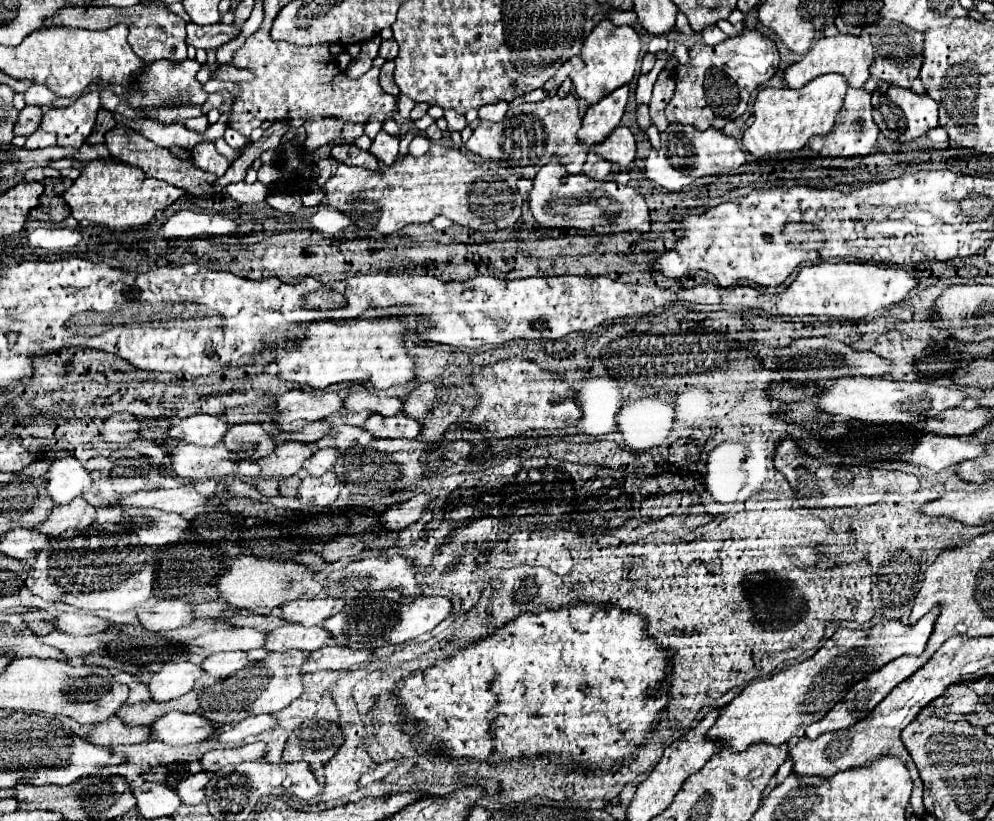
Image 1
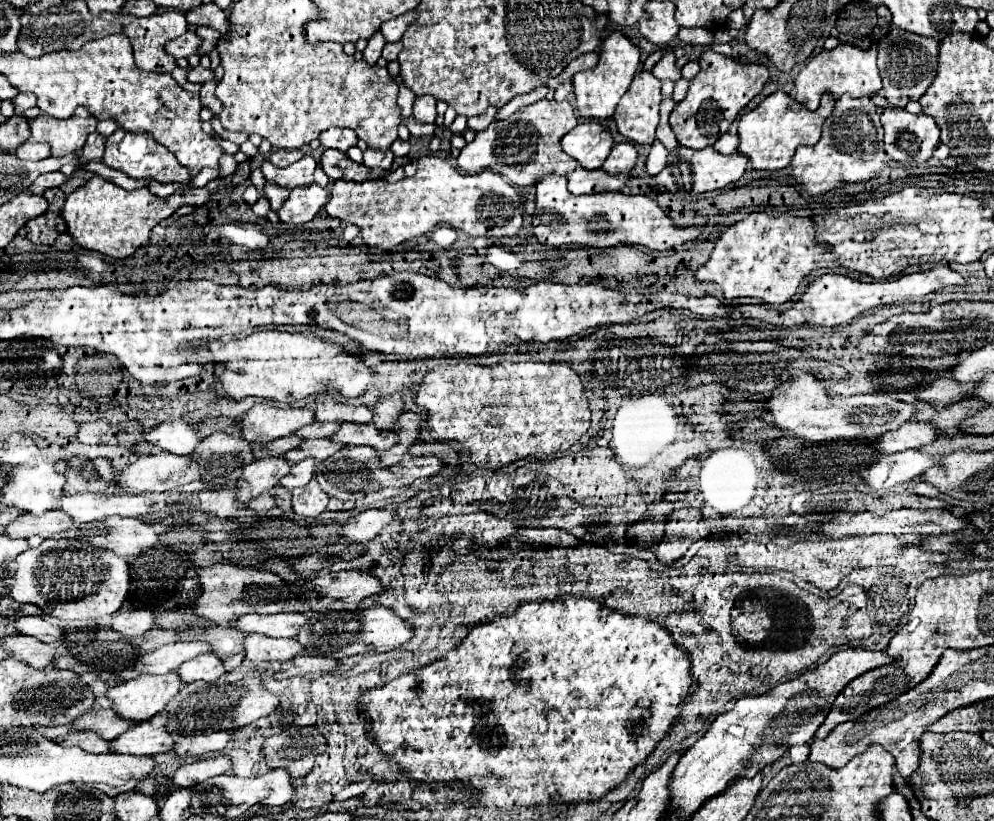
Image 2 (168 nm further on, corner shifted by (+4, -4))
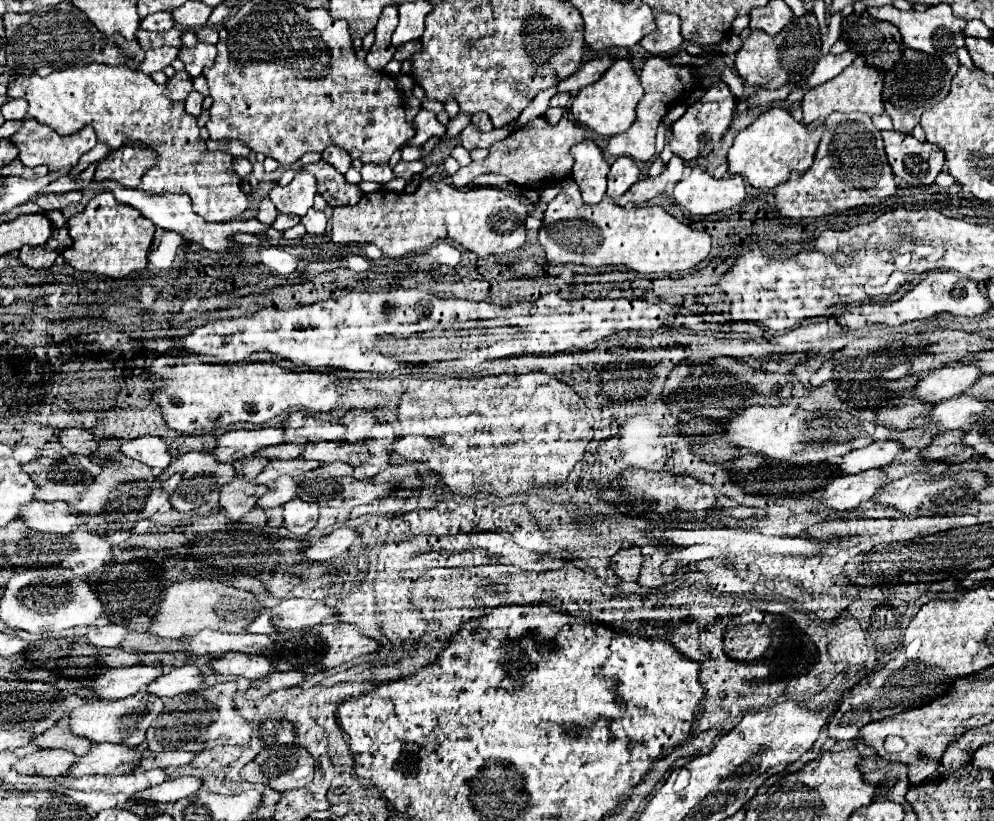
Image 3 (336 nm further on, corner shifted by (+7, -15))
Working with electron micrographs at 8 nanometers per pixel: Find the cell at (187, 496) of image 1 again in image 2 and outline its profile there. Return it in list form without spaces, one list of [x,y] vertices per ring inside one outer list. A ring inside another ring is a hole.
[[[81,493],[65,497],[61,509],[79,523],[101,521],[111,515],[141,517],[153,509],[153,501],[141,501],[141,495],[95,495]]]

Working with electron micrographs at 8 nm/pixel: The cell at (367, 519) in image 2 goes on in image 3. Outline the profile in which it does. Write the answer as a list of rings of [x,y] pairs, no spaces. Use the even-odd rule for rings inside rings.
[[[336,528],[332,534],[322,536],[318,543],[303,543],[304,554],[313,562],[323,563],[340,552],[346,552],[354,540],[356,532],[352,528]]]

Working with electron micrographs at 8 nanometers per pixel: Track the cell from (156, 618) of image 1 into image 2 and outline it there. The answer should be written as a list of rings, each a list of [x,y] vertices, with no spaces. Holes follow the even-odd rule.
[[[133,609],[133,611],[125,611],[113,617],[111,627],[125,637],[137,637],[157,627],[155,617],[157,615],[153,609]]]

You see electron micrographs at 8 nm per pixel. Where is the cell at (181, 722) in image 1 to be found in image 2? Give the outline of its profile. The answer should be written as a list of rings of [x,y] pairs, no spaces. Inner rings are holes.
[[[149,721],[137,723],[133,729],[125,731],[121,737],[111,741],[113,753],[129,755],[155,755],[171,751],[175,745],[175,735],[165,727],[153,727]]]

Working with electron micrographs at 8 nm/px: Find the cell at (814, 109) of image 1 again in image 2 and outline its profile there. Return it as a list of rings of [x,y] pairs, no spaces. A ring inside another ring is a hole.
[[[781,91],[771,93],[769,97],[763,99],[755,109],[745,113],[739,121],[739,153],[743,153],[753,169],[783,169],[791,163],[793,153],[801,145],[815,145],[821,137],[821,127],[829,113],[833,111],[833,97],[829,93],[821,95],[819,109],[809,111],[803,103],[793,101],[791,95],[785,95]]]

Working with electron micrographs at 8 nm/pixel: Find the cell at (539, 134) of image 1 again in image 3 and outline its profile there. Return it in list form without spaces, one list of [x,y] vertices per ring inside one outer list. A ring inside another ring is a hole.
[[[536,118],[536,120],[528,122],[526,126],[514,130],[508,138],[496,142],[490,148],[490,154],[486,160],[472,162],[470,166],[460,168],[452,176],[452,182],[454,182],[454,186],[464,188],[476,176],[502,174],[502,176],[508,176],[518,186],[532,186],[536,190],[542,190],[542,188],[562,182],[572,172],[574,158],[570,154],[570,148],[578,142],[582,142],[584,138],[586,138],[586,130],[578,122],[562,118],[558,126],[552,126],[546,122],[546,118]]]

